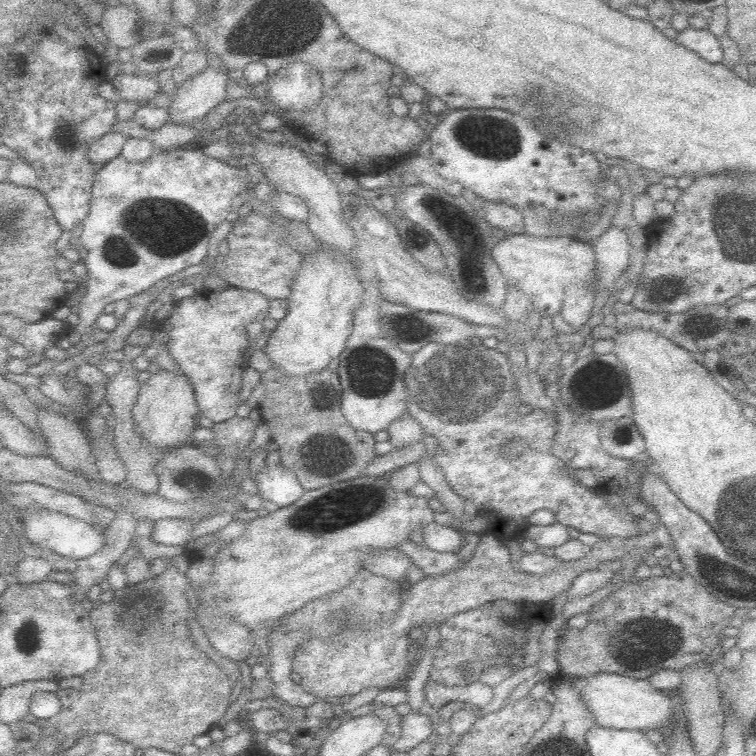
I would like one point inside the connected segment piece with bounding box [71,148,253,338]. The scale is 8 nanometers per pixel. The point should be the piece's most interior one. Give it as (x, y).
(147, 221)

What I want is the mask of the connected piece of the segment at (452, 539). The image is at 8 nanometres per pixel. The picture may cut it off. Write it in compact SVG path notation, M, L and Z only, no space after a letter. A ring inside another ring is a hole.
M432 520L421 529L423 544L430 550L456 553L462 547L464 531L457 525L445 526Z

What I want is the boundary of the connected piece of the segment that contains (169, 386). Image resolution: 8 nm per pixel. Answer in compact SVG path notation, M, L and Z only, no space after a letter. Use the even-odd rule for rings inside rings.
M175 365L162 366L162 370L141 383L132 409L133 421L142 441L162 451L192 442L192 433L198 427L200 416L193 384L179 367L178 373L167 371L172 366Z

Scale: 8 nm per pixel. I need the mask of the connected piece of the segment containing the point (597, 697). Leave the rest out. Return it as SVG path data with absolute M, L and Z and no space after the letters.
M596 672L593 676L573 681L579 688L579 696L588 707L588 711L598 726L618 728L618 730L640 730L643 733L650 728L664 728L664 724L673 720L673 711L679 706L673 704L668 694L655 690L650 686L650 680L636 680L620 674Z

